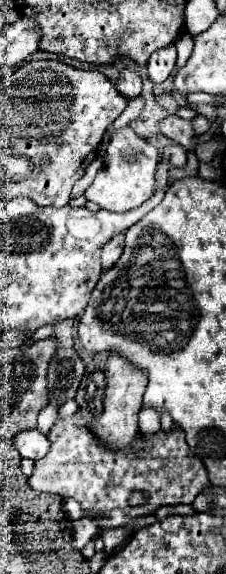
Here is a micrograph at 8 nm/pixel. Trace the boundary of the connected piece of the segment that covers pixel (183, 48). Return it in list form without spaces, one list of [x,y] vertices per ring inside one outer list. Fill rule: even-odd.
[[[184,29],[184,33],[178,37],[178,41],[176,41],[176,49],[178,49],[178,67],[182,67],[186,61],[188,61],[188,57],[190,57],[190,53],[192,53],[192,35]]]

